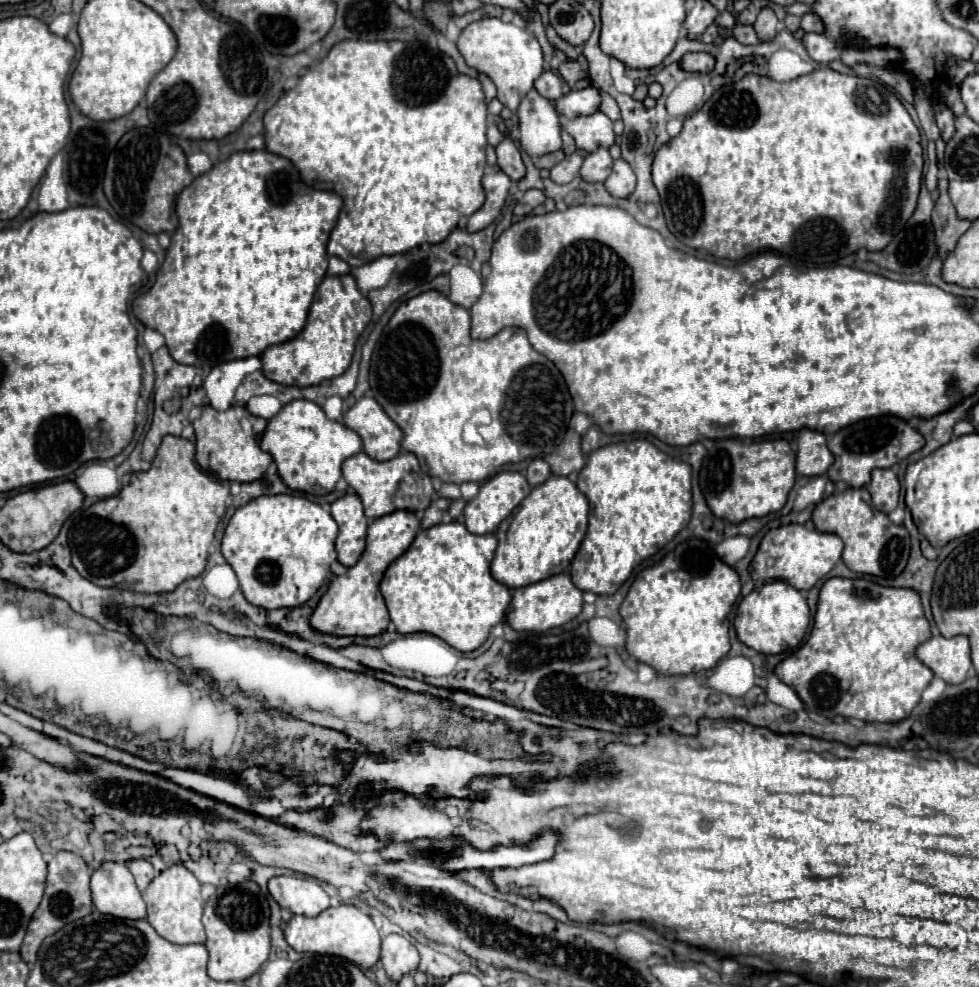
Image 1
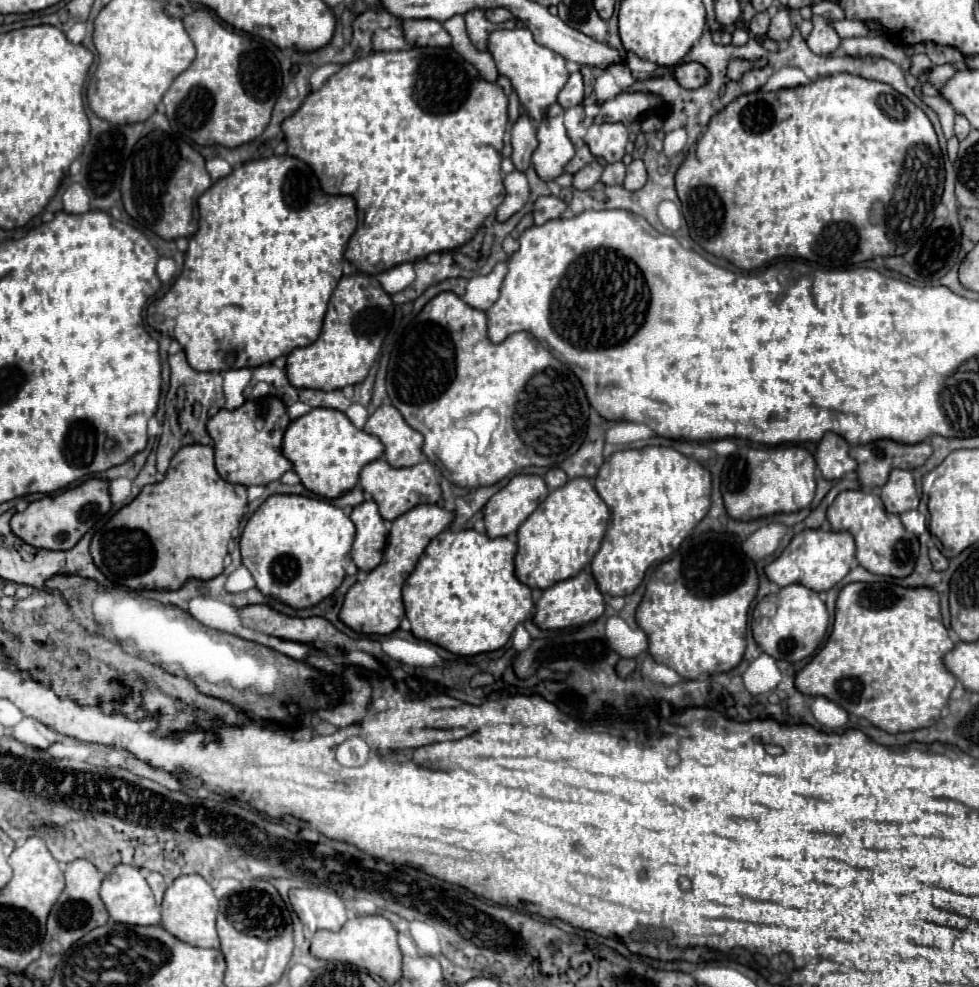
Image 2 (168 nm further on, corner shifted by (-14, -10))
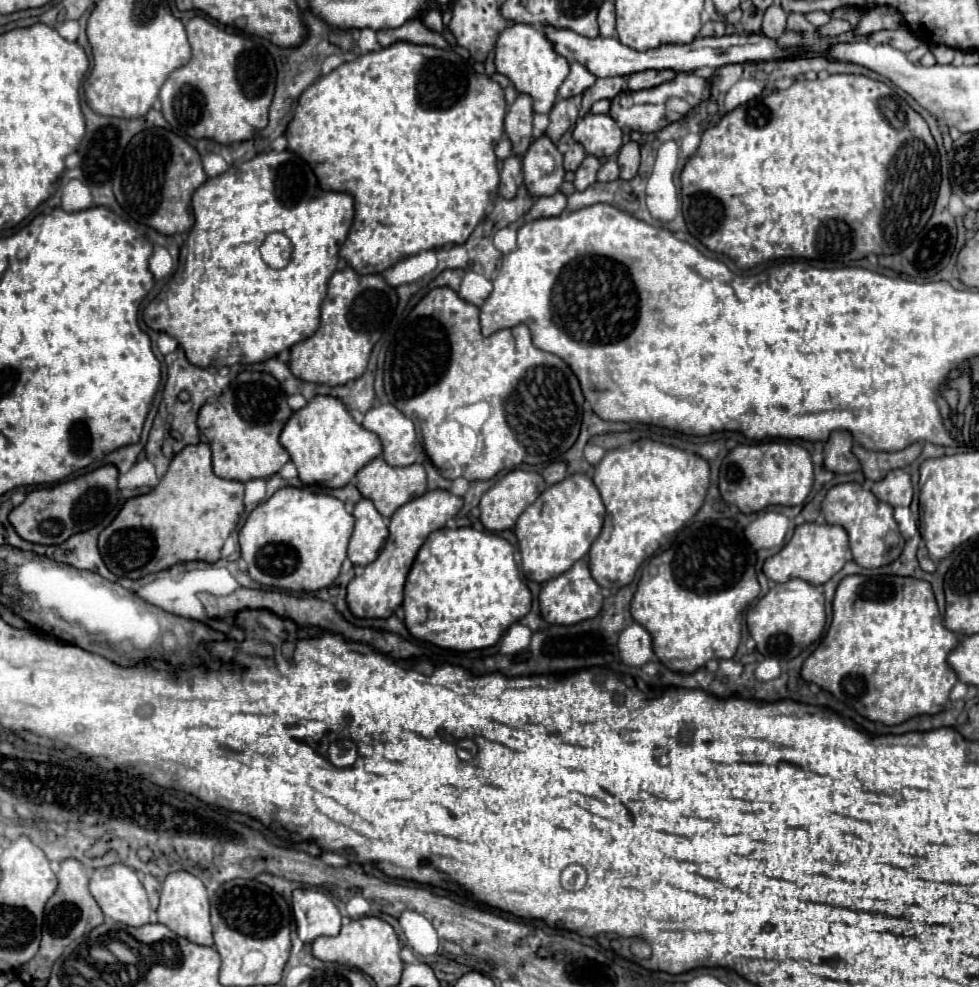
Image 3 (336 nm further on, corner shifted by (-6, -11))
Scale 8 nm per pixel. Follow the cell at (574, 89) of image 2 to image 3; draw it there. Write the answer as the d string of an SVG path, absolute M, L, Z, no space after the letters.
M572 62L570 74L564 80L564 84L560 86L558 94L560 94L560 98L570 98L570 96L576 96L576 94L582 94L584 90L588 90L590 86L594 86L594 82L596 82L596 76L592 72L588 72L586 66Z

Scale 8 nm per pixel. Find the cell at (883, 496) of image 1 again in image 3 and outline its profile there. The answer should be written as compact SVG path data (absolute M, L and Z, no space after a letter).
M906 470L888 472L886 478L872 484L872 492L878 496L878 500L890 506L910 506L914 494L910 474Z

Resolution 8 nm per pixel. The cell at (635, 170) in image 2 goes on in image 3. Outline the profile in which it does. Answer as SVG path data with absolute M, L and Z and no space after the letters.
M626 142L618 150L618 166L620 166L620 178L632 180L640 166L640 146L638 142Z

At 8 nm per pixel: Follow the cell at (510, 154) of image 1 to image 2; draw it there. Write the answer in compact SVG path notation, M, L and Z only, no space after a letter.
M528 115L518 117L518 121L512 125L512 163L518 171L526 171L530 167L532 153L538 145L536 141L536 129Z

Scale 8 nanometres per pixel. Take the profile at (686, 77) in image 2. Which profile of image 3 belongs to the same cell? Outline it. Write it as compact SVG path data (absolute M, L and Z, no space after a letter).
M638 72L638 74L630 74L628 78L628 88L630 90L646 90L646 88L654 88L666 80L672 80L676 72Z

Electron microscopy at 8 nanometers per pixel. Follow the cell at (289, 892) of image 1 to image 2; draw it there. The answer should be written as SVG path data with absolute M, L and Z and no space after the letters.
M318 887L290 889L288 897L298 919L310 931L338 931L346 923L346 905L332 891L322 891Z

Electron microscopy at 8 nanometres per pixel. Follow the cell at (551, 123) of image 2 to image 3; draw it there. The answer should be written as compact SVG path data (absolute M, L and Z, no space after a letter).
M546 136L534 140L526 156L522 158L522 164L524 164L522 166L524 184L534 198L552 196L564 182L562 154L554 146L554 142Z

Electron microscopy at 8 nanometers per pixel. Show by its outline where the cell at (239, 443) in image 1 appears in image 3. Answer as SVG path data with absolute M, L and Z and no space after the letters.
M250 370L240 372L230 382L230 388L214 402L206 402L198 412L198 428L212 448L214 474L238 482L276 474L290 460L290 454L278 440L290 416L292 408L286 402L286 392L274 376Z

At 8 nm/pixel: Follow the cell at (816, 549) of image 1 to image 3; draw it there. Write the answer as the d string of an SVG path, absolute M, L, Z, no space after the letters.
M806 522L796 526L792 540L774 556L764 562L764 574L774 582L786 582L790 578L802 578L814 586L828 582L844 564L848 550L848 534L842 526Z

